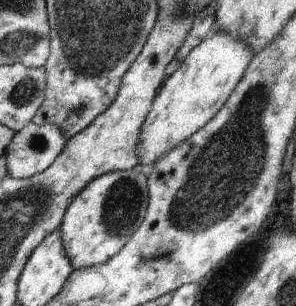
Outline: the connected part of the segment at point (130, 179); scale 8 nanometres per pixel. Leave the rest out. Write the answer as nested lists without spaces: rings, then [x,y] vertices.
[[[139,169],[110,171],[90,181],[66,209],[59,227],[64,251],[74,269],[93,267],[120,253],[147,213],[148,179]]]

